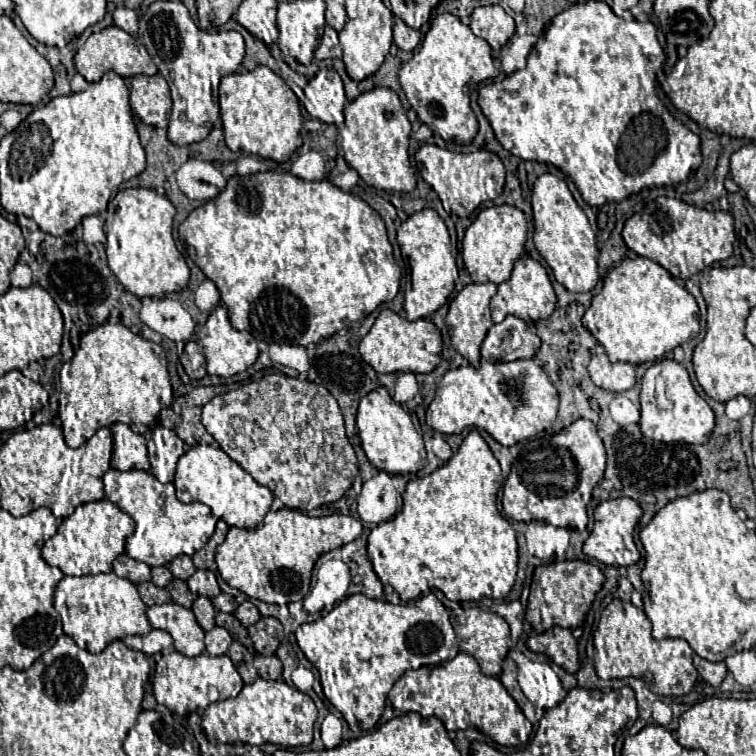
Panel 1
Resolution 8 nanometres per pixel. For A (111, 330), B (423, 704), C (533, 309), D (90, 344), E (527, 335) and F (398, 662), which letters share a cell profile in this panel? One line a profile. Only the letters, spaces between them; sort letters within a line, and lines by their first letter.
A D
B
C
E
F

